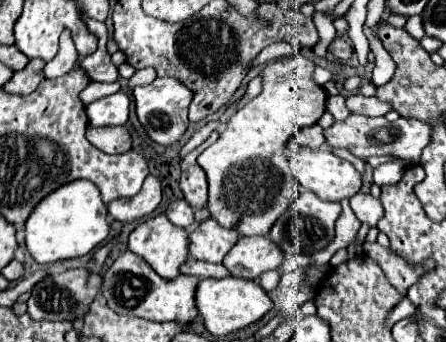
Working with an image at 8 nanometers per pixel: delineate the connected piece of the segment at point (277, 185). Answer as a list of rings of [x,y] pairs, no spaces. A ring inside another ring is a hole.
[[[301,53],[293,57],[283,57],[273,63],[267,63],[263,67],[263,91],[251,99],[245,107],[241,107],[225,125],[225,131],[221,131],[219,139],[209,145],[199,155],[199,165],[207,173],[209,181],[209,203],[207,209],[211,217],[227,229],[235,229],[239,235],[243,233],[255,233],[255,235],[267,235],[273,223],[279,219],[281,213],[285,213],[291,203],[299,196],[299,191],[305,189],[293,177],[293,171],[289,171],[293,159],[287,151],[289,139],[303,127],[315,125],[321,115],[325,113],[327,105],[327,93],[321,85],[313,79],[315,63]]]

